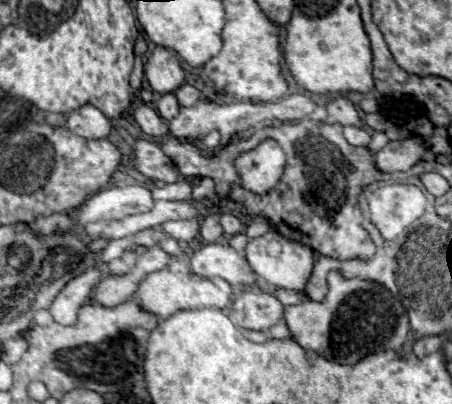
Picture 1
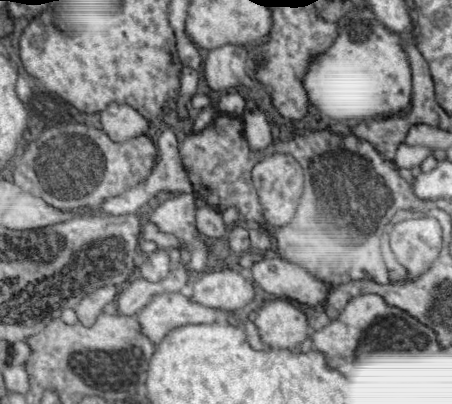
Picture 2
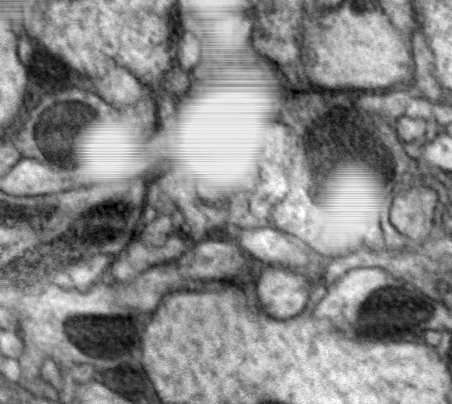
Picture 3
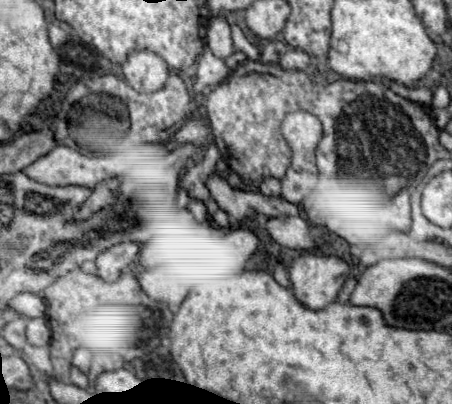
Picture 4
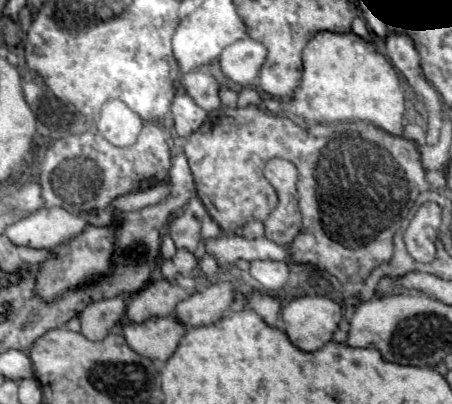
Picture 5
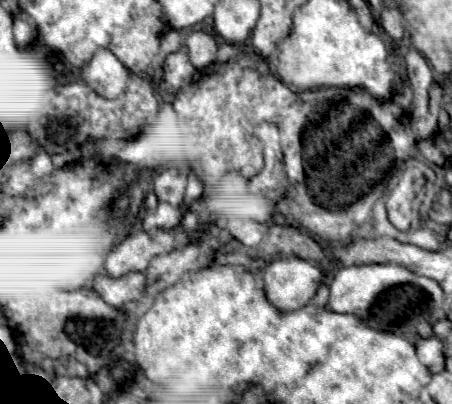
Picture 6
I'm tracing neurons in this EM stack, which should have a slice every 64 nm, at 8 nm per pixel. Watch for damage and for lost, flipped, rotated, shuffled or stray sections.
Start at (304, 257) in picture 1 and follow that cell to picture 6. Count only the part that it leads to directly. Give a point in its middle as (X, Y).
(248, 231)

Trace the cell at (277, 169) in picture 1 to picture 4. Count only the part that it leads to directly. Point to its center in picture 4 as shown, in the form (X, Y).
(303, 132)

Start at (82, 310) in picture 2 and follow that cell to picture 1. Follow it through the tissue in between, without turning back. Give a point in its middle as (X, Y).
(73, 295)

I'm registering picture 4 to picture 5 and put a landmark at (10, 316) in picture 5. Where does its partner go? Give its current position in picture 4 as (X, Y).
(21, 253)

